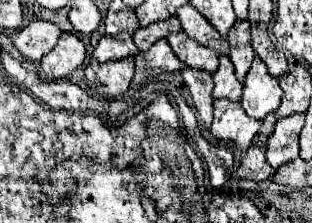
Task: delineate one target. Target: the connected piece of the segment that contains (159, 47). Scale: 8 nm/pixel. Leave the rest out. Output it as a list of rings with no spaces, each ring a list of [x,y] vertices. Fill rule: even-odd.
[[[166,38],[154,42],[150,46],[150,50],[138,52],[135,60],[135,80],[146,81],[149,78],[148,70],[150,70],[150,78],[162,74],[162,72],[176,72],[182,70],[186,64],[172,52],[172,46],[168,44]]]

